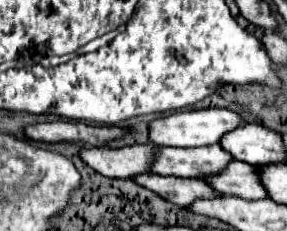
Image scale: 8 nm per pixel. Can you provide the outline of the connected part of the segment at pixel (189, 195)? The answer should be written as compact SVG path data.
M137 174L133 176L133 180L159 194L161 198L165 198L167 202L173 202L181 208L189 206L189 202L193 202L195 198L215 198L217 192L213 188L209 188L203 180L193 180L193 178L177 178L177 176L159 176L159 174Z

